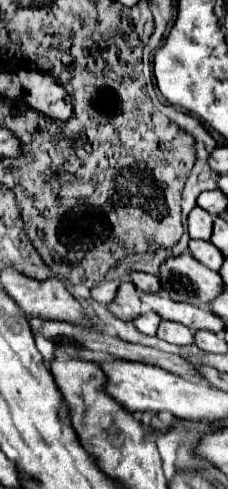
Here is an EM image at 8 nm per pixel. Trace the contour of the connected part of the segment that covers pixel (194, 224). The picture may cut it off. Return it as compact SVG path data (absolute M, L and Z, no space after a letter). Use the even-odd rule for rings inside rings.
M196 207L188 215L188 231L192 239L210 239L212 235L212 215L202 207Z

